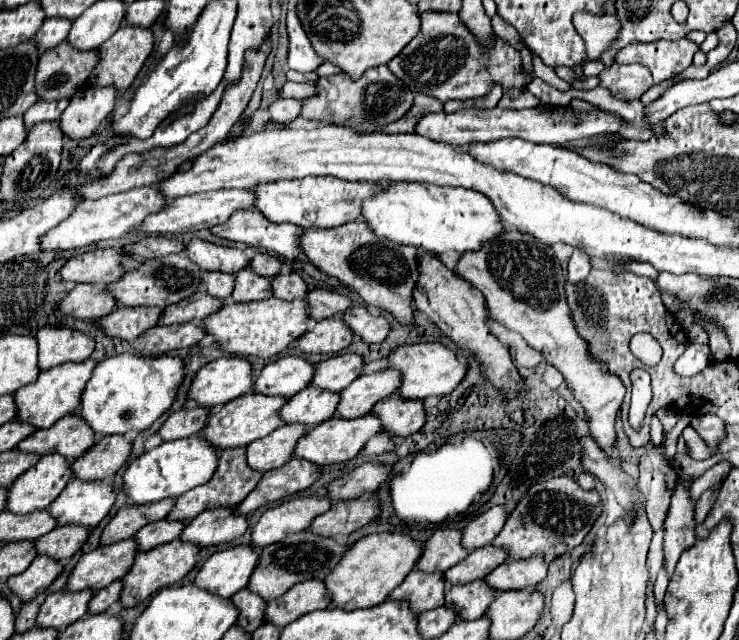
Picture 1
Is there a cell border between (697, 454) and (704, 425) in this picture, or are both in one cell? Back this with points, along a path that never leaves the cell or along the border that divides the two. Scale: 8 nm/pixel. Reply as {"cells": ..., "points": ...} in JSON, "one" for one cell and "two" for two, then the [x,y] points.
{"cells":"two","points":[[690,425],[707,442],[707,445],[709,445],[711,449],[715,450]]}

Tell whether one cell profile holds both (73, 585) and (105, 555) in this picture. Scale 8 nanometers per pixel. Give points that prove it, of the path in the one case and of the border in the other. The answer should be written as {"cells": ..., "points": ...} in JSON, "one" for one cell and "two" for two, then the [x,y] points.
{"cells":"one","points":[[75,581]]}

